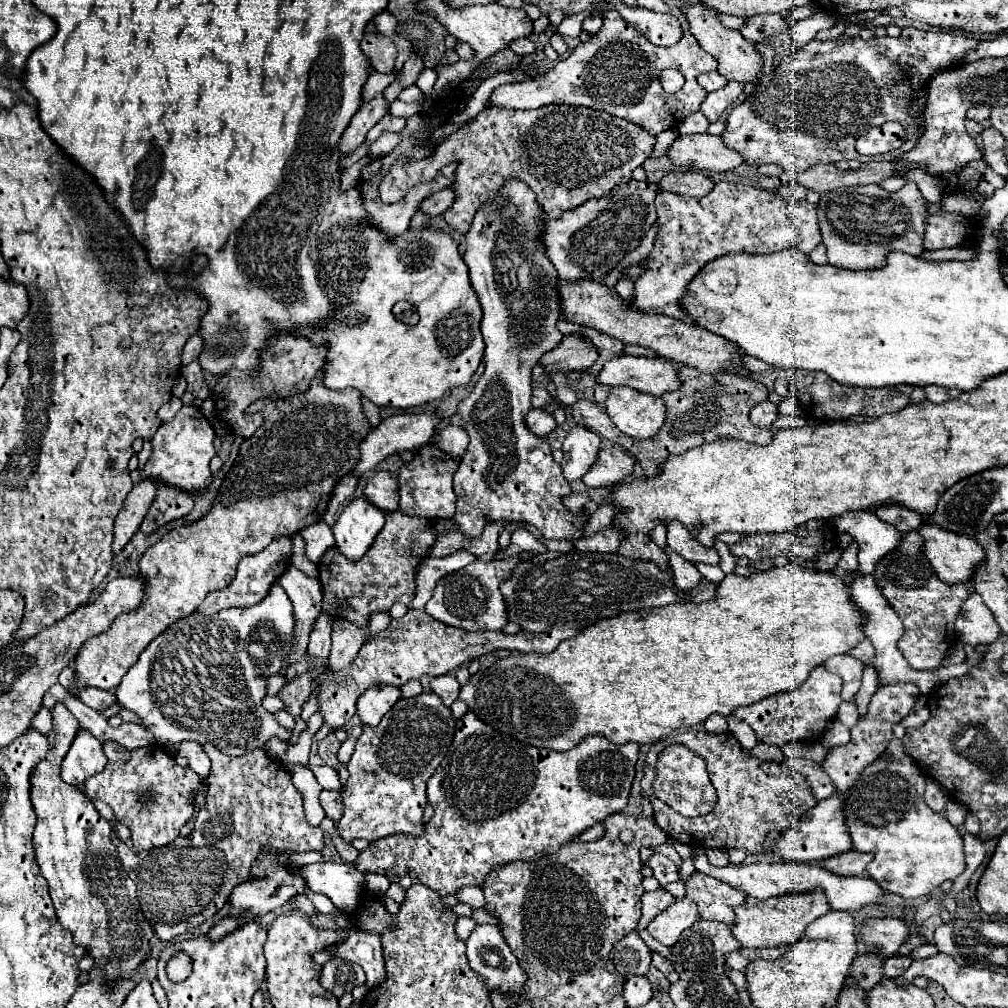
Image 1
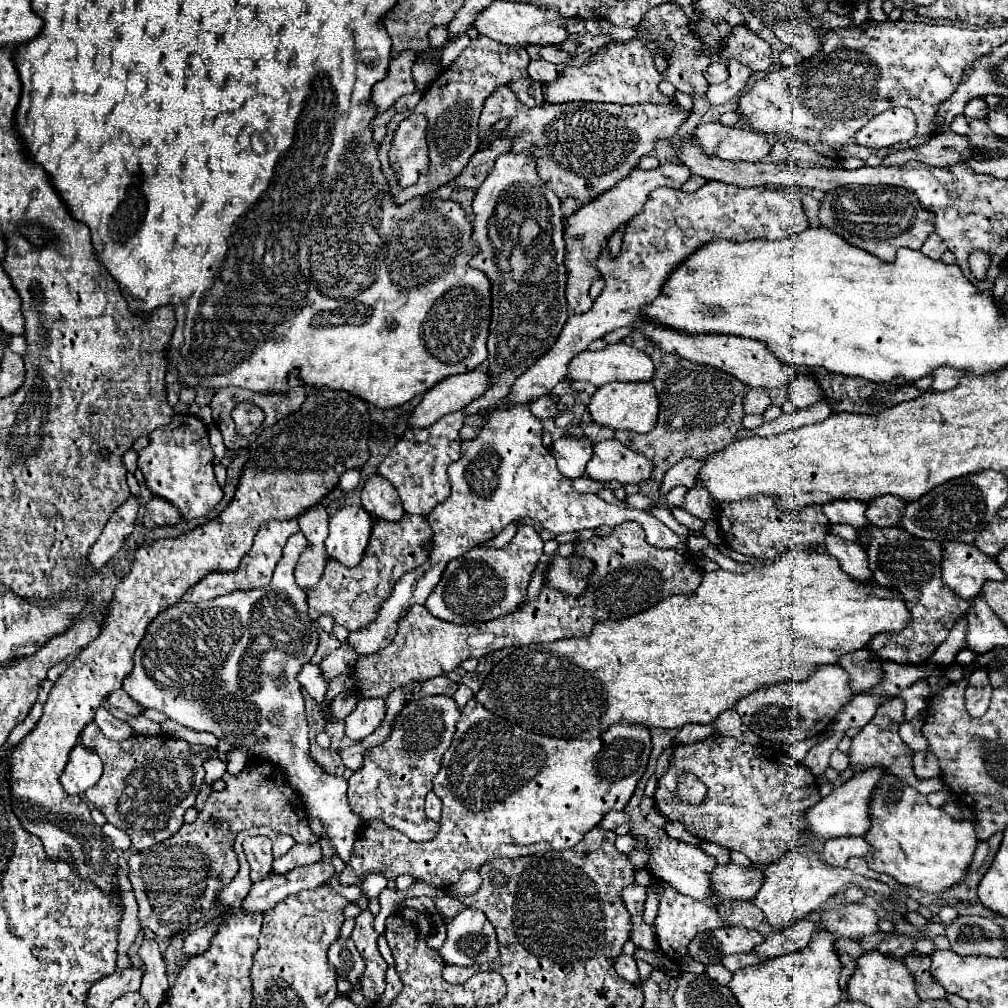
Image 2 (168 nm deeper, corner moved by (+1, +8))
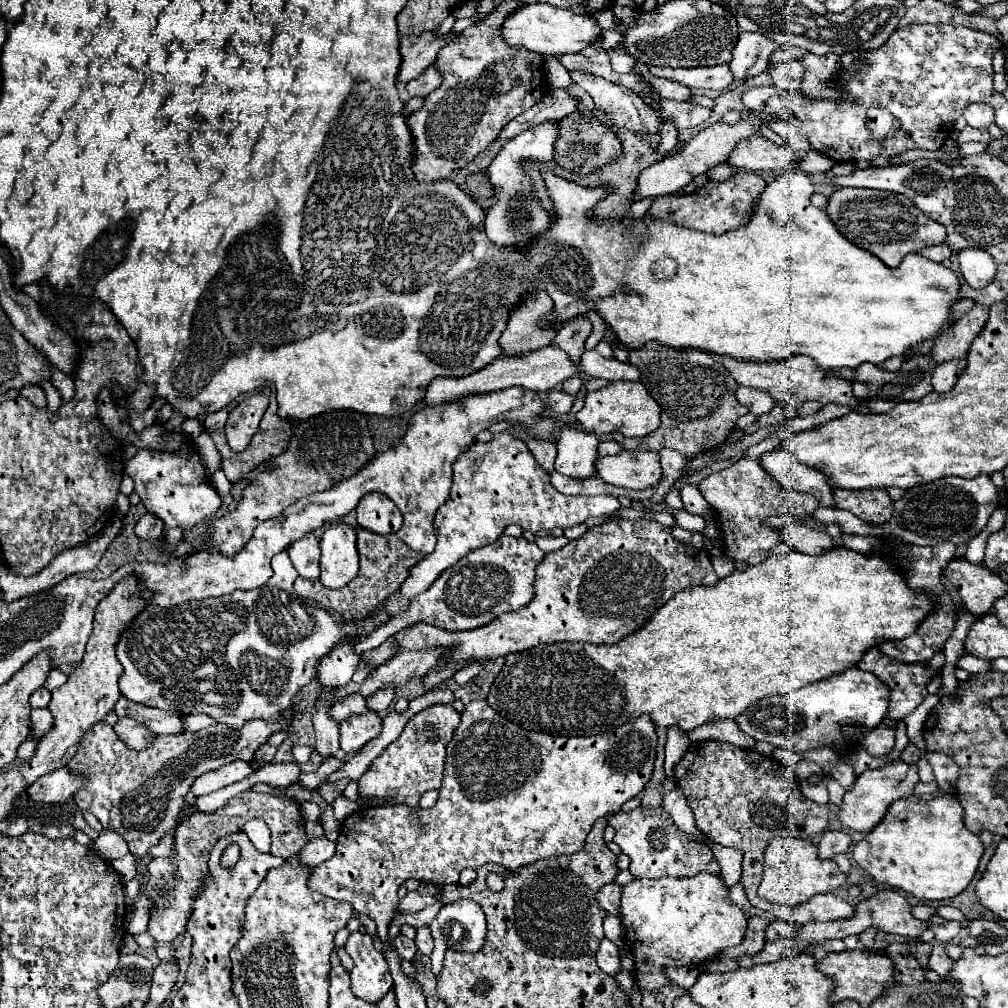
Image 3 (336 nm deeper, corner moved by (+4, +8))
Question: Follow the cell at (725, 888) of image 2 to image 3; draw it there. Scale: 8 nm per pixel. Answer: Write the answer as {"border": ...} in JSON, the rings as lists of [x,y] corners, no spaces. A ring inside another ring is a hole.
{"border":[[[699,873],[695,877],[675,879],[675,877],[661,877],[661,879],[633,879],[621,891],[621,925],[625,929],[625,943],[633,953],[633,977],[639,991],[657,991],[671,983],[665,975],[667,967],[683,967],[683,965],[699,965],[707,959],[713,959],[727,947],[735,947],[743,941],[747,929],[745,913],[731,903],[727,897],[729,891],[725,889],[721,877]]]}

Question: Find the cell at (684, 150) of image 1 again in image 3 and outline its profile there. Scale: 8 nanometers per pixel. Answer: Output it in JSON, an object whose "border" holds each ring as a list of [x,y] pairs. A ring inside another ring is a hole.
{"border":[[[759,135],[739,141],[727,157],[729,165],[747,171],[785,171],[791,169],[797,161],[801,161],[799,153],[783,145],[775,145]]]}

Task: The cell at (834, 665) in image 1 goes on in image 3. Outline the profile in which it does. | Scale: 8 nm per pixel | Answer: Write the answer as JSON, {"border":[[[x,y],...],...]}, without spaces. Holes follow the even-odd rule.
{"border":[[[877,647],[869,649],[867,655],[863,655],[863,659],[857,663],[857,667],[873,673],[875,677],[879,677],[891,689],[891,697],[889,697],[891,705],[887,709],[887,717],[893,719],[893,721],[903,721],[927,697],[927,685],[939,673],[939,671],[929,669],[927,661],[925,663],[901,663],[897,659],[885,657]]]}

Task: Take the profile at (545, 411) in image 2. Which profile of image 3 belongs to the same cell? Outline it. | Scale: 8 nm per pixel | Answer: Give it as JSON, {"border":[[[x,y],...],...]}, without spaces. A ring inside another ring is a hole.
{"border":[[[551,391],[549,393],[549,407],[557,415],[565,415],[571,411],[571,405],[575,403],[575,395],[569,395],[565,391]]]}

